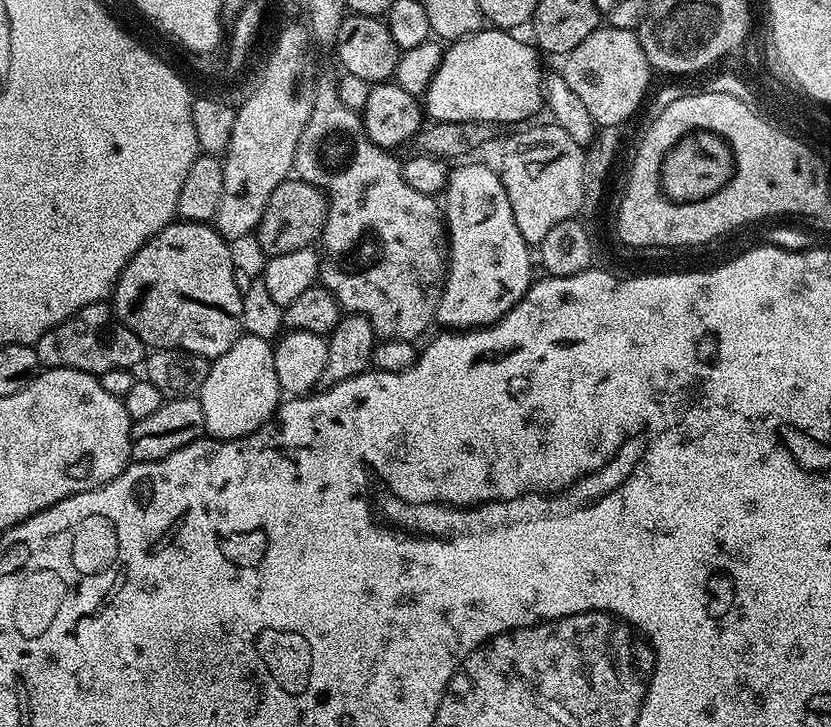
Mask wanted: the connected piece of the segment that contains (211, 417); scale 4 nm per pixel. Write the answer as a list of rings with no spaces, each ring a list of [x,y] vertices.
[[[241,334],[226,350],[209,363],[206,382],[199,397],[204,430],[211,439],[241,440],[268,423],[282,403],[282,389],[275,373],[273,345],[261,337]]]

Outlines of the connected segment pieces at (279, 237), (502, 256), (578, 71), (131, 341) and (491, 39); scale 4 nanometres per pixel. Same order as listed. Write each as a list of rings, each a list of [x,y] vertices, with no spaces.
[[[289,178],[270,194],[262,222],[256,227],[254,240],[260,243],[265,257],[290,254],[290,250],[313,247],[324,233],[324,223],[328,217],[328,202],[320,189],[310,186],[305,180]]]
[[[472,162],[451,169],[442,192],[450,263],[436,320],[441,327],[457,331],[496,324],[534,283],[534,256],[528,253],[530,246],[514,222],[514,210],[510,210],[510,198],[506,198],[506,186],[502,186],[499,171],[484,164],[468,163]]]
[[[601,26],[563,57],[562,74],[574,94],[590,110],[598,126],[624,126],[635,114],[648,92],[648,83],[654,77],[654,69],[642,50],[639,35],[633,30],[618,30],[611,26]]]
[[[104,302],[86,306],[78,310],[78,314],[66,318],[66,322],[46,330],[34,347],[41,369],[82,370],[97,378],[106,374],[106,370],[135,369],[135,364],[136,367],[143,365],[146,355],[146,345],[138,338],[138,334],[127,328]]]
[[[495,26],[485,27],[483,30],[476,32],[473,36],[468,36],[464,40],[457,40],[449,43],[444,50],[444,57],[442,62],[438,66],[438,70],[434,74],[434,78],[430,82],[428,91],[424,93],[422,97],[423,107],[426,109],[427,115],[431,117],[433,121],[441,120],[442,122],[466,122],[467,120],[481,120],[487,124],[493,126],[501,126],[500,124],[516,124],[512,126],[520,126],[528,120],[536,111],[545,107],[544,102],[544,78],[546,75],[545,69],[540,69],[540,59],[542,59],[541,53],[537,51],[535,47],[527,39],[519,40],[519,35],[513,34],[508,30],[501,30]]]

